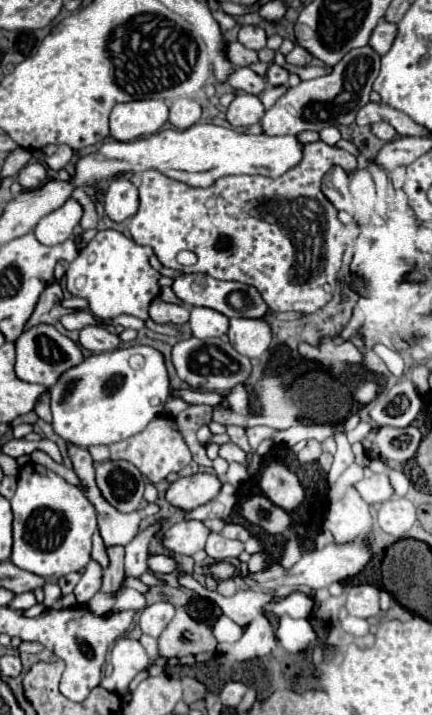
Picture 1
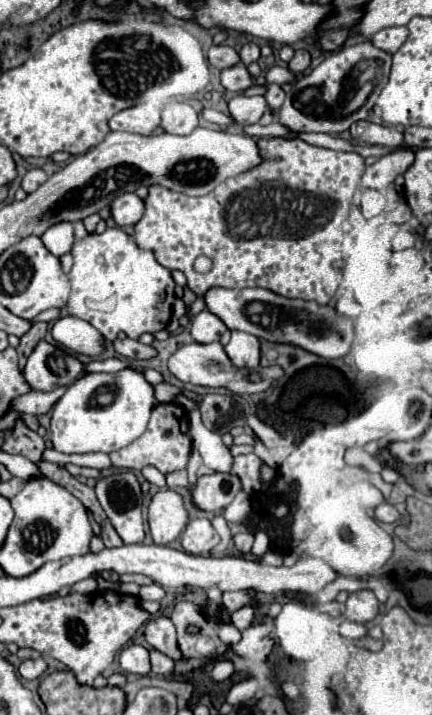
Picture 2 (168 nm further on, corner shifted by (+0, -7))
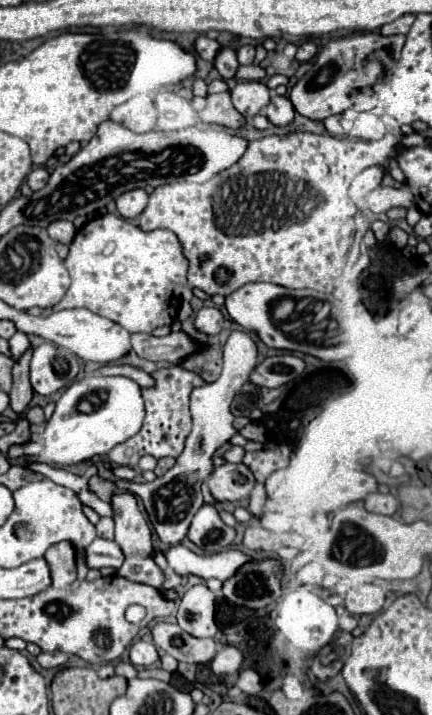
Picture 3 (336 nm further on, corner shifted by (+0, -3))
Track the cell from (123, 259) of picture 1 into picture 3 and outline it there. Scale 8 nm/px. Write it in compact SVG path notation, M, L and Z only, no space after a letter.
M107 212L81 226L75 234L69 254L63 260L71 276L71 286L63 300L51 310L69 306L89 308L133 332L153 332L159 326L173 324L181 304L181 290L187 282L187 260L181 242L169 230L157 228L145 232L129 220Z

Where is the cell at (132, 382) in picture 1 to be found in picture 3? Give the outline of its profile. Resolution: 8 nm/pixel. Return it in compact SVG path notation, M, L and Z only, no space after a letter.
M89 376L73 382L57 400L55 412L43 430L43 452L39 460L73 466L93 456L107 454L113 446L129 440L141 430L145 406L137 382L123 376Z

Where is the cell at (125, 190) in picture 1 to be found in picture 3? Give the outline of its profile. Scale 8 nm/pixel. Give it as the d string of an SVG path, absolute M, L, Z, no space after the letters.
M143 188L129 190L117 198L117 210L127 220L135 220L145 210L145 204L147 204L147 192Z

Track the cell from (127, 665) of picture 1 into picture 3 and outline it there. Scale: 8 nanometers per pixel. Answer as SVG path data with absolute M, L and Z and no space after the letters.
M137 640L129 650L129 658L131 658L131 664L135 666L153 666L159 660L159 654L153 642Z

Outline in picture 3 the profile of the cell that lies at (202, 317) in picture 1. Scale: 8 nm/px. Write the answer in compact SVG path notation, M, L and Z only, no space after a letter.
M207 306L197 312L195 326L205 334L219 334L223 330L223 324L225 324L225 316L215 306Z

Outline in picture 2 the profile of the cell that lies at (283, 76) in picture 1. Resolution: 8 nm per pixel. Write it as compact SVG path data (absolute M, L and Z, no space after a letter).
M269 84L269 86L267 86L265 100L267 100L269 108L273 108L273 112L277 112L279 106L283 104L283 100L285 100L285 92L283 92L283 88L281 88L279 84Z

